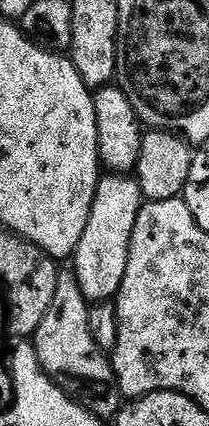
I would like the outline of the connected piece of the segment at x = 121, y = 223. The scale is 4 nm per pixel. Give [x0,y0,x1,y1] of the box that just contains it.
[71,173,142,300]

